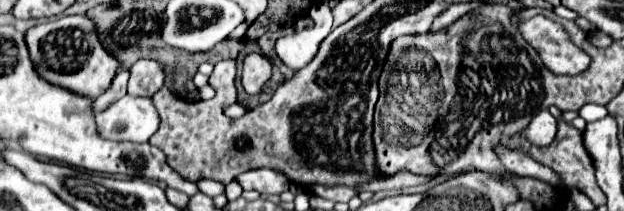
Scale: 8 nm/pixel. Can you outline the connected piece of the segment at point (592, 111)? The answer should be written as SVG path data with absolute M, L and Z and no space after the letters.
M588 103L588 105L584 105L578 113L580 113L580 117L586 119L586 121L596 121L596 119L602 119L602 117L608 115L606 107L604 107L604 105L596 105L596 103Z

